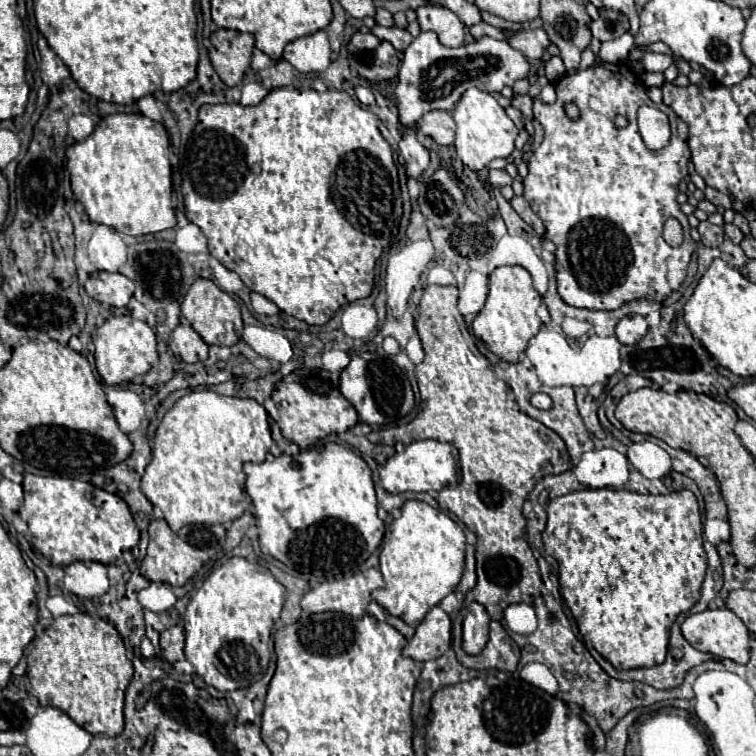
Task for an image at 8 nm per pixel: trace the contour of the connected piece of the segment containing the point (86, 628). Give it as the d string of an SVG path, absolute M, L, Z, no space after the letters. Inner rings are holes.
M82 612L56 618L50 630L34 640L26 672L40 706L64 710L92 736L118 736L124 730L124 692L132 674L132 662L126 658L126 648L116 628L102 618L90 618Z

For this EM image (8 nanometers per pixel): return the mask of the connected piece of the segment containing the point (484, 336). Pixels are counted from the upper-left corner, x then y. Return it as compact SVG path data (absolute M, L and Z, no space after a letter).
M500 266L490 274L490 292L486 306L478 312L472 322L472 332L480 338L492 354L506 362L518 362L528 346L528 340L538 334L542 322L536 314L542 304L542 296L532 284L532 276L522 266Z

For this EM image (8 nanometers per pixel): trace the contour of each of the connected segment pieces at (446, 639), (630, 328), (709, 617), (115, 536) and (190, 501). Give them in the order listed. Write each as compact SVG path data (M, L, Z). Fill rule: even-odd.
M434 606L418 624L414 638L404 646L402 654L416 662L434 660L440 658L450 648L450 640L452 640L450 618L440 606Z
M630 314L630 316L624 316L618 324L616 324L616 338L622 342L622 344L636 344L644 338L648 330L648 324L644 320L644 316L640 314Z
M728 608L704 610L700 614L692 614L682 622L680 630L682 636L700 652L708 652L718 658L730 658L738 664L746 664L750 660L750 632L744 626L744 622Z
M24 474L24 502L18 514L26 520L32 534L32 544L56 566L66 566L78 560L94 560L104 566L114 564L122 552L138 544L140 532L128 504L106 490L94 488L88 482Z
M212 390L190 392L162 418L140 490L162 510L172 530L186 524L228 524L252 504L244 490L244 462L264 462L273 444L268 414L256 400L230 398Z

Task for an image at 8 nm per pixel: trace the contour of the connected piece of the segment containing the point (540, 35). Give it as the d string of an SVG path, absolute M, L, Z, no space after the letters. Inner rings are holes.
M542 28L524 30L524 32L508 32L506 30L506 34L508 34L508 42L530 60L542 58L546 48L550 46L550 40Z

